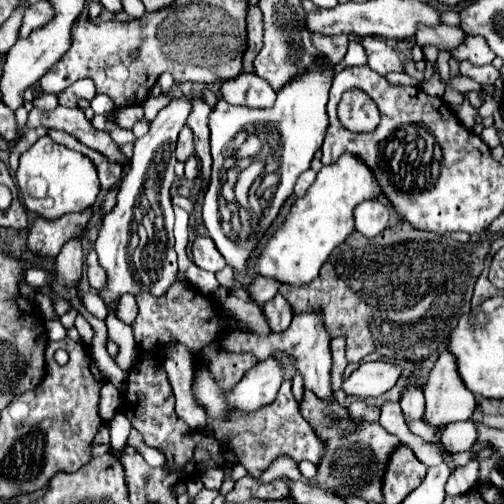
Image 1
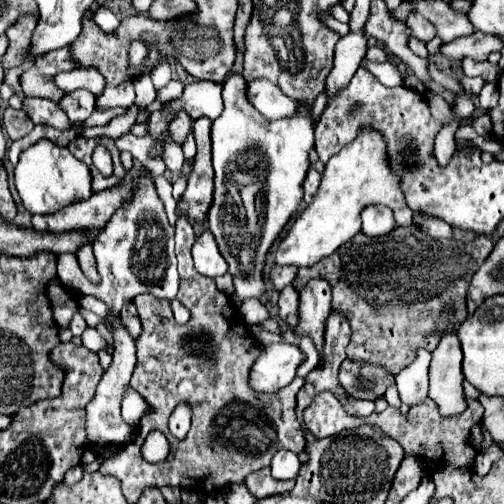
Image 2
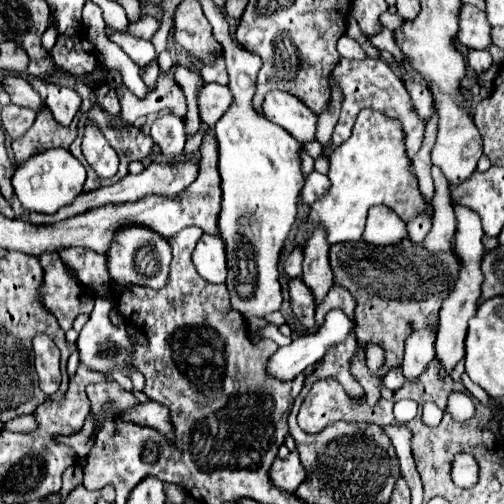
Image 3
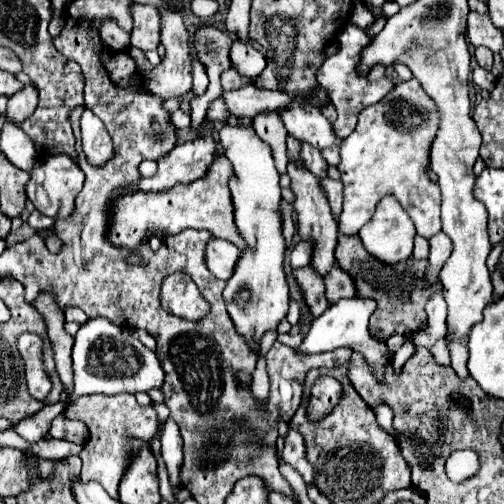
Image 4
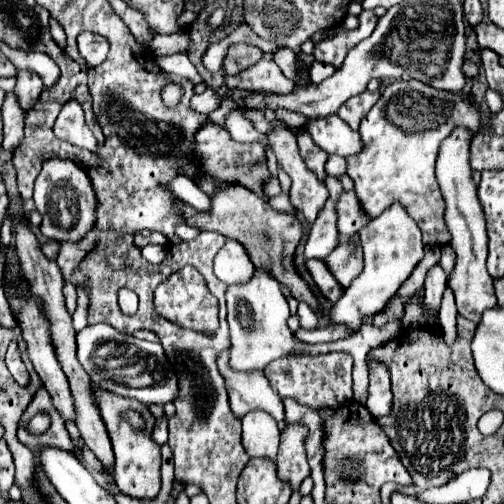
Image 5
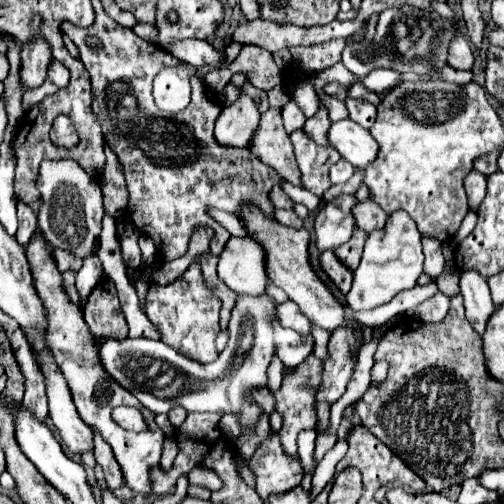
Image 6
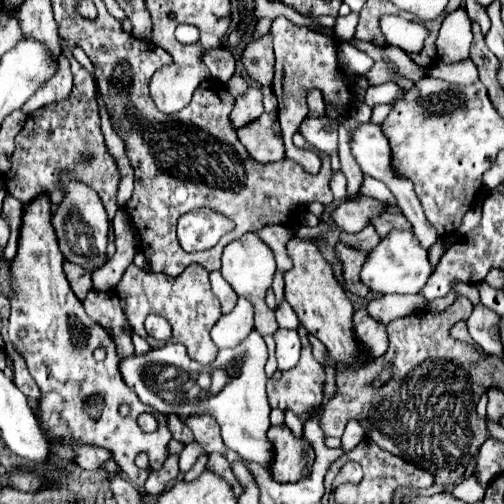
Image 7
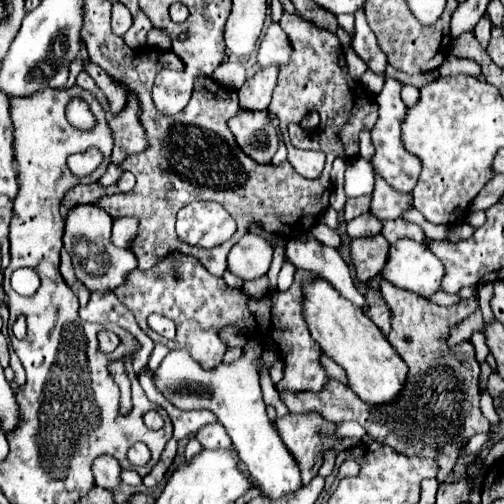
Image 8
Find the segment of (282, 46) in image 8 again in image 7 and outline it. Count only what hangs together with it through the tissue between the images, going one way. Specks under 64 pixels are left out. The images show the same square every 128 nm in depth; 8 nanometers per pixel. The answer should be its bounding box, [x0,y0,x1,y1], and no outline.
[242,34,274,86]

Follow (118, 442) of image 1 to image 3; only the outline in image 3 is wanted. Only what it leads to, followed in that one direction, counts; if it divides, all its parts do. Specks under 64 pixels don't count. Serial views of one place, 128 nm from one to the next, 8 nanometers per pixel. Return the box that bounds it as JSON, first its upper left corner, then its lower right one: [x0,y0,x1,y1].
[124,400,172,436]

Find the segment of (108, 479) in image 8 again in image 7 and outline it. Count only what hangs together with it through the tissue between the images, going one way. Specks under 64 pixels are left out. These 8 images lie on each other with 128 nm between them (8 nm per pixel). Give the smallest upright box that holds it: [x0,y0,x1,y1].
[72,444,110,470]

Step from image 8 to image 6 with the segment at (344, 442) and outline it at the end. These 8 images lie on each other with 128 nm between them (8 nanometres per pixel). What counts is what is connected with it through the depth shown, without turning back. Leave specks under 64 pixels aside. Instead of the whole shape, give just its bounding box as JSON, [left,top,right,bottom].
[248,434,302,500]

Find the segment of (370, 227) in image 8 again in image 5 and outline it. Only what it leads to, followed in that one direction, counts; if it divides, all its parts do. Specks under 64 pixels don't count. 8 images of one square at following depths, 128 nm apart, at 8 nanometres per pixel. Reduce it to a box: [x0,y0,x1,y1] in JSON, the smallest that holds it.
[324,238,362,290]

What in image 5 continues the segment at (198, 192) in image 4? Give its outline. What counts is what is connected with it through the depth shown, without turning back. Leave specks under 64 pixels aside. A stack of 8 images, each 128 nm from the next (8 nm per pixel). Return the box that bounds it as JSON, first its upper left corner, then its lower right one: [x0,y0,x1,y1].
[174,184,318,310]

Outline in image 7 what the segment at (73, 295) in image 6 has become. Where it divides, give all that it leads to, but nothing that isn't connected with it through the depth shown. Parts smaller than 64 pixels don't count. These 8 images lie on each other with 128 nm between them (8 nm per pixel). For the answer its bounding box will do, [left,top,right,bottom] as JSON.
[64,262,92,300]

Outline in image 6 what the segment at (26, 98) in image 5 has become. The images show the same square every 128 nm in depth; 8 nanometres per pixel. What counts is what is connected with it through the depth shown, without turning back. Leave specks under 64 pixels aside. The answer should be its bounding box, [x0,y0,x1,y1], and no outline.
[20,36,52,90]

